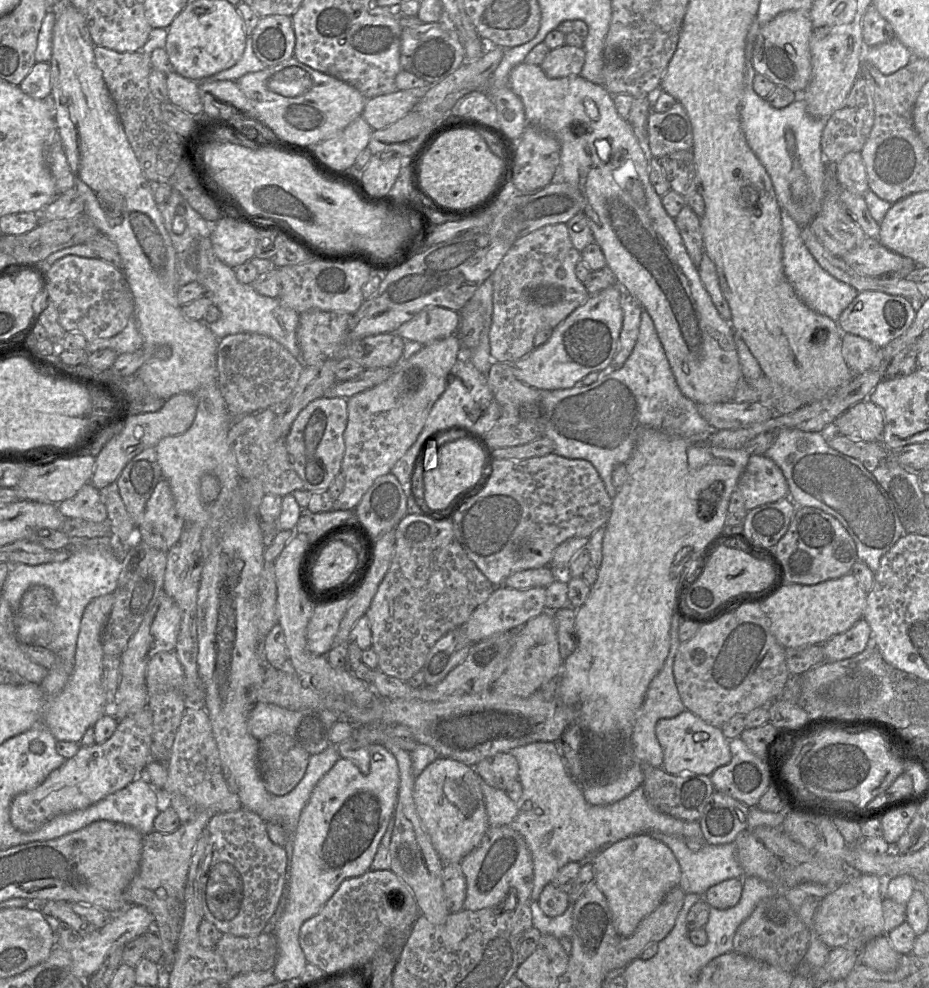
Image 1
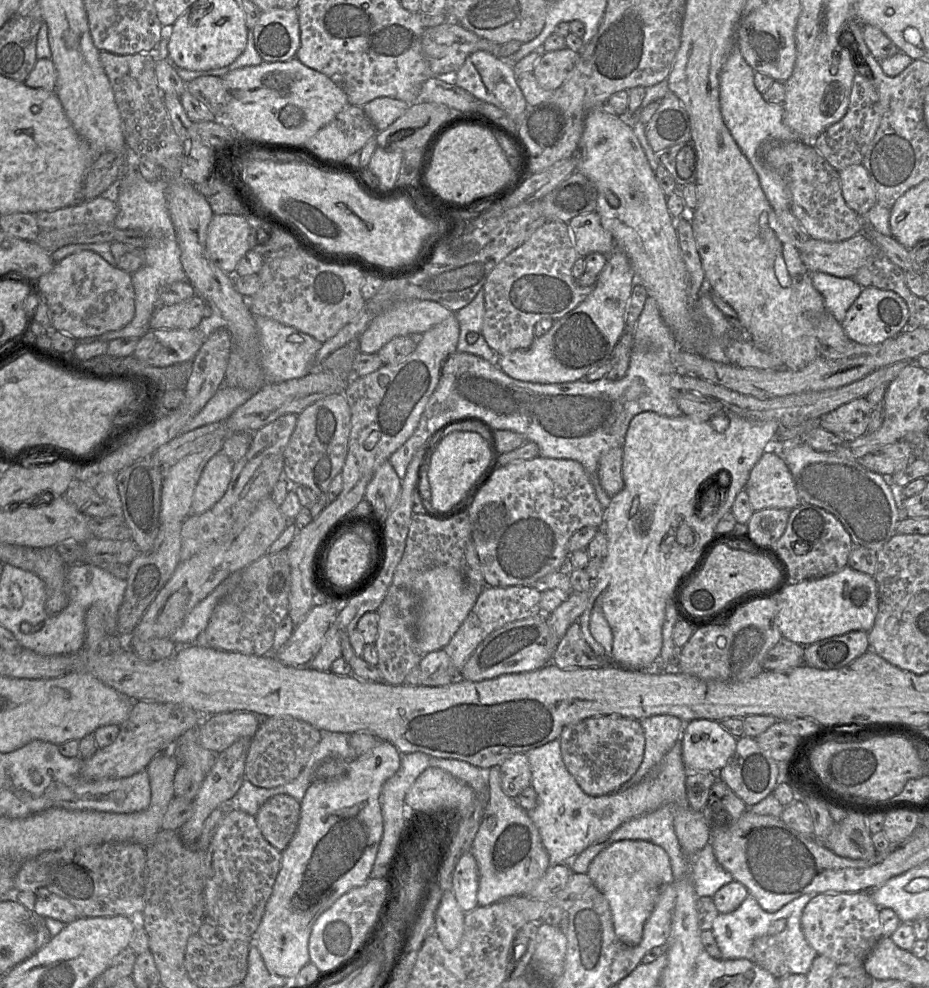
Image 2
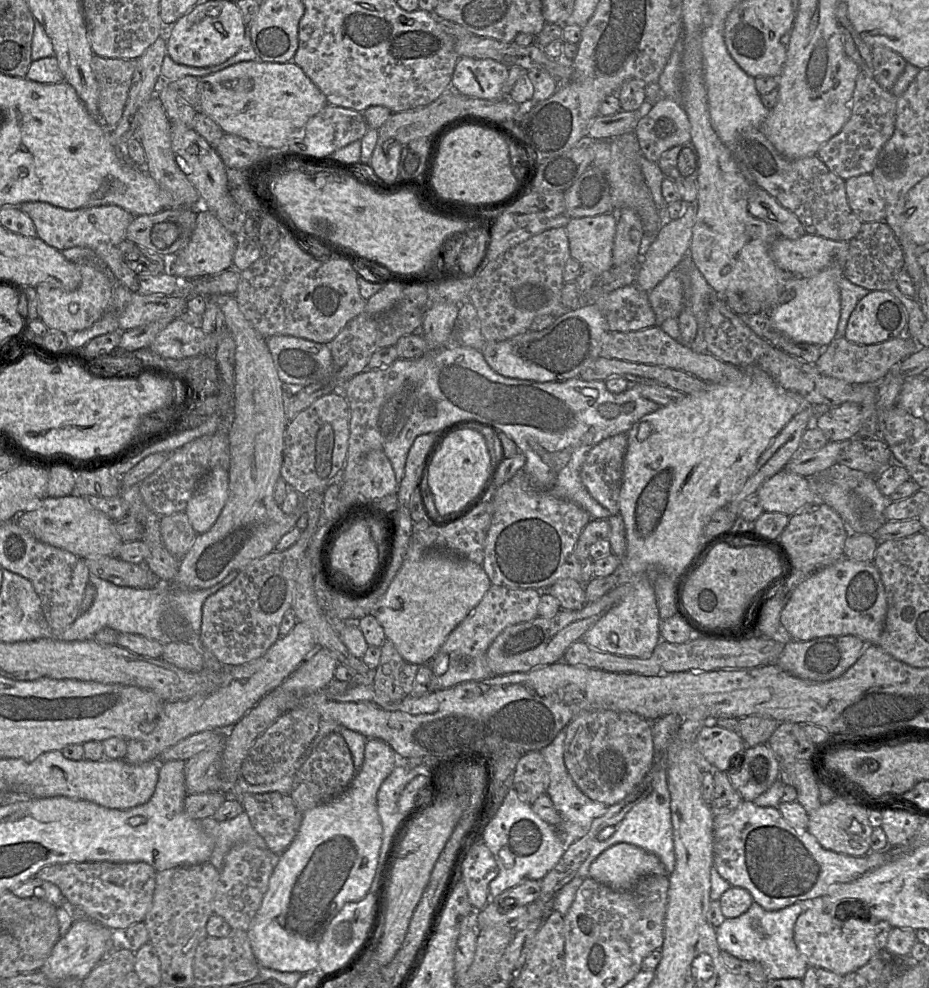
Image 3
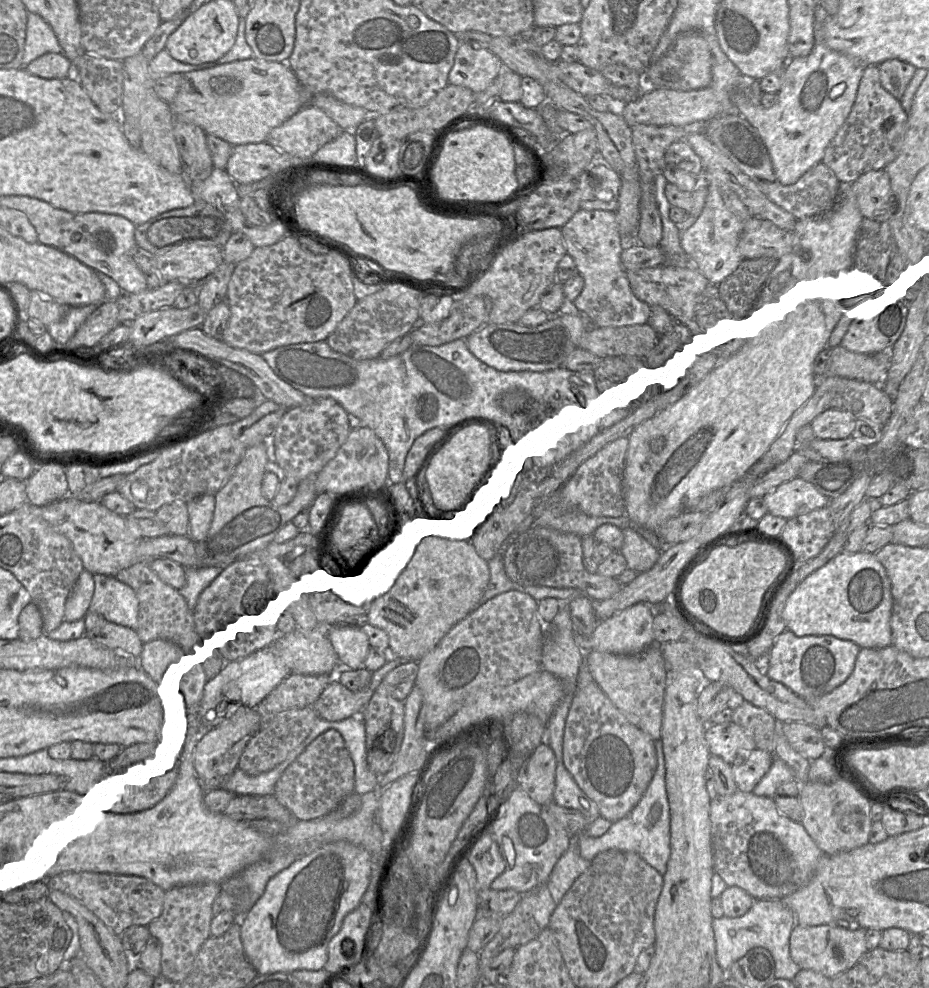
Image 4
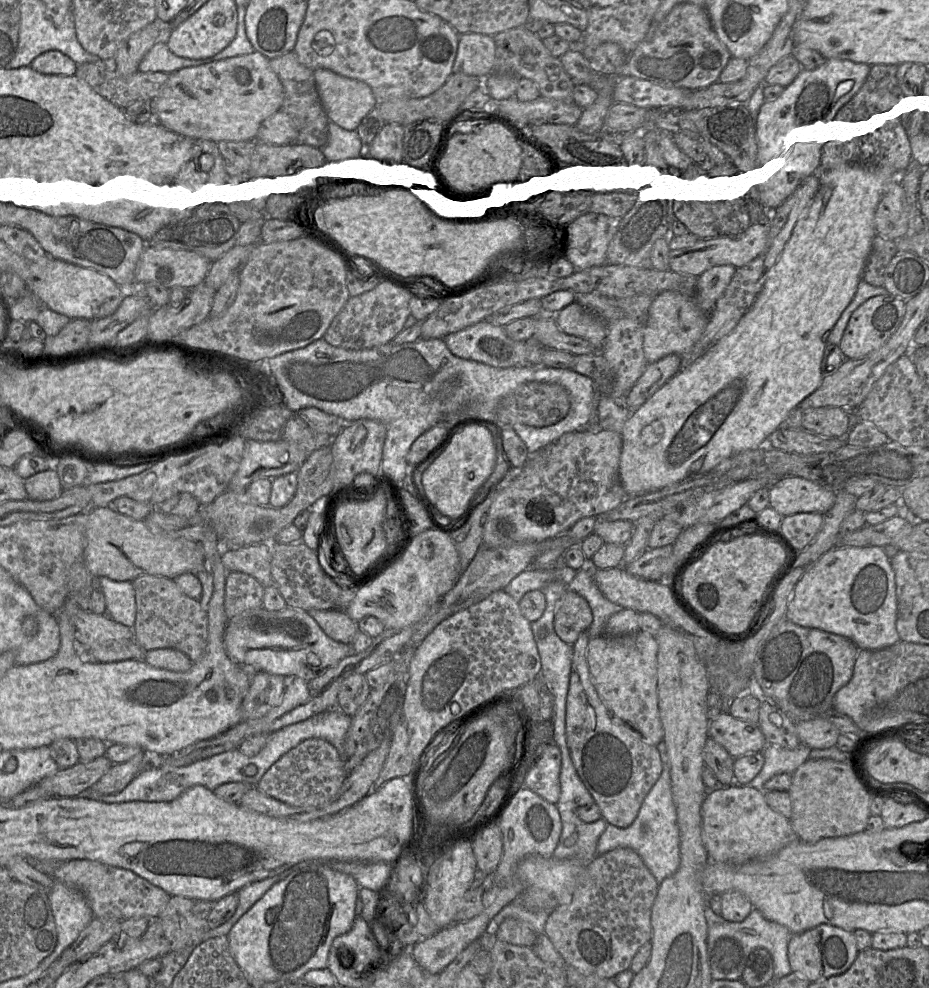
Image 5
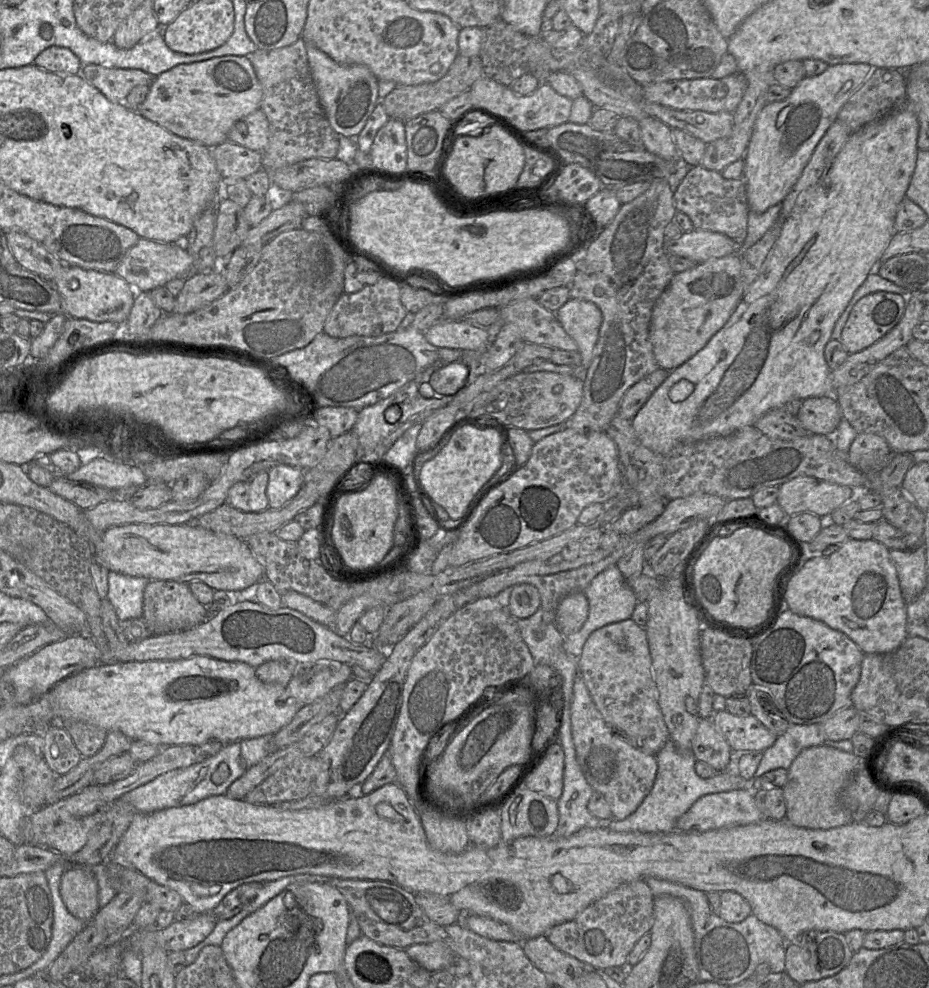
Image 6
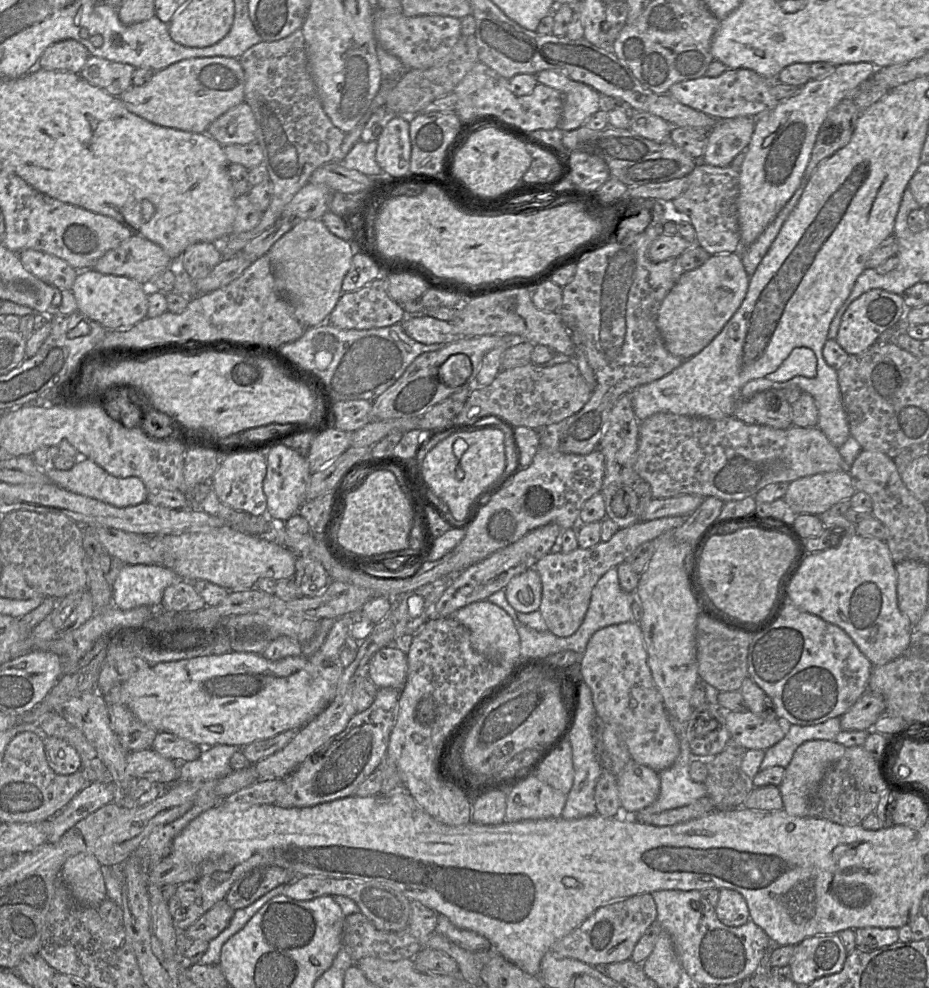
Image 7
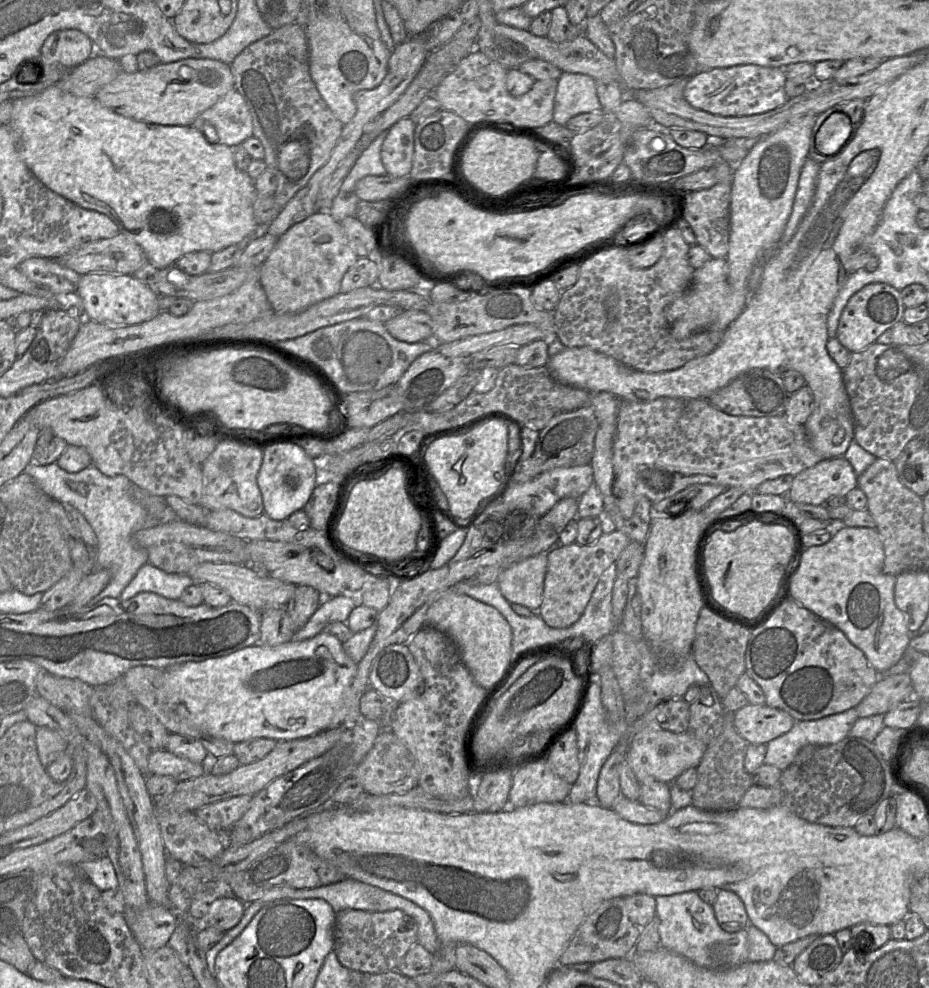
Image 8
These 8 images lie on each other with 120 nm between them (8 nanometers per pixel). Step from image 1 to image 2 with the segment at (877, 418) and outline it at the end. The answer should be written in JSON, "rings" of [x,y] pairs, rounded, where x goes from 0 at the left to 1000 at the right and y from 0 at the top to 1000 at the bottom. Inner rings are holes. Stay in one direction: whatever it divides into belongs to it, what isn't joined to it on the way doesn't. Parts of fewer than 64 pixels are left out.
{"rings":[[[931,402],[922,403],[883,422],[879,431],[917,446],[933,438],[939,415]]]}

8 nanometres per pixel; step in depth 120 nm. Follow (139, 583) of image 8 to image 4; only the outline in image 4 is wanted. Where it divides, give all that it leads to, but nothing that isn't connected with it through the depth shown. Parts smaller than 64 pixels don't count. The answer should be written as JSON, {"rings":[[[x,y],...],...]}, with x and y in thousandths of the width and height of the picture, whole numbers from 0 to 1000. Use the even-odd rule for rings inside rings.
{"rings":[[[100,581],[102,598],[96,619],[103,619],[116,630],[146,639],[149,634],[150,608],[145,598],[124,584]]]}

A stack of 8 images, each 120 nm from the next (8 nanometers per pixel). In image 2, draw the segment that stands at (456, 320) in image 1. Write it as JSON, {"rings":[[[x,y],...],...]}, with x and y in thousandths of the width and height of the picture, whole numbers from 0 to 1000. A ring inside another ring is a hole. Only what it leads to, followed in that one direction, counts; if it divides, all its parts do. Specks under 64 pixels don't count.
{"rings":[[[438,303],[429,305],[400,324],[386,342],[386,354],[393,358],[406,357],[421,343],[447,337],[455,338],[487,318],[483,313],[463,304]]]}

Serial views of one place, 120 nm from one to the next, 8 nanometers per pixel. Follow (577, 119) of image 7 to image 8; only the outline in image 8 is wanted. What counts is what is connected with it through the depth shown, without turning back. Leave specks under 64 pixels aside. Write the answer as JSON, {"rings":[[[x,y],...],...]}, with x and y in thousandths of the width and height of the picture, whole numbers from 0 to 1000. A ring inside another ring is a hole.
{"rings":[[[604,73],[600,81],[595,122],[608,128],[620,116],[647,112],[642,82],[636,77]]]}

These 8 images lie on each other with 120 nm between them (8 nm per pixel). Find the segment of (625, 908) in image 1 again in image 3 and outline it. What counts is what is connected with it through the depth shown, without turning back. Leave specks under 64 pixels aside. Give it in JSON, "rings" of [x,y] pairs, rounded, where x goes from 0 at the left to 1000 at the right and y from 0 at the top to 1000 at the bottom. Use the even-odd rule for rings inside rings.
{"rings":[[[664,853],[648,862],[634,879],[634,887],[664,902],[677,902],[692,889],[717,886],[710,869],[684,855]]]}

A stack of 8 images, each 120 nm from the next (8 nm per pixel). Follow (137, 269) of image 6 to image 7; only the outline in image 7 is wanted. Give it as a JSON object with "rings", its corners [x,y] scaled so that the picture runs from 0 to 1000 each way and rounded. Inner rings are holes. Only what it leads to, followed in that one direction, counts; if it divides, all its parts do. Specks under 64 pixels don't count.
{"rings":[[[142,238],[108,260],[99,272],[110,277],[133,279],[160,289],[165,279],[180,272],[186,263],[168,246]]]}

